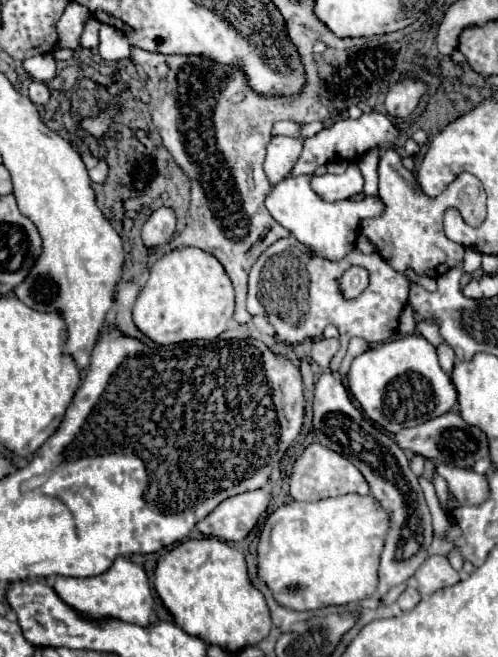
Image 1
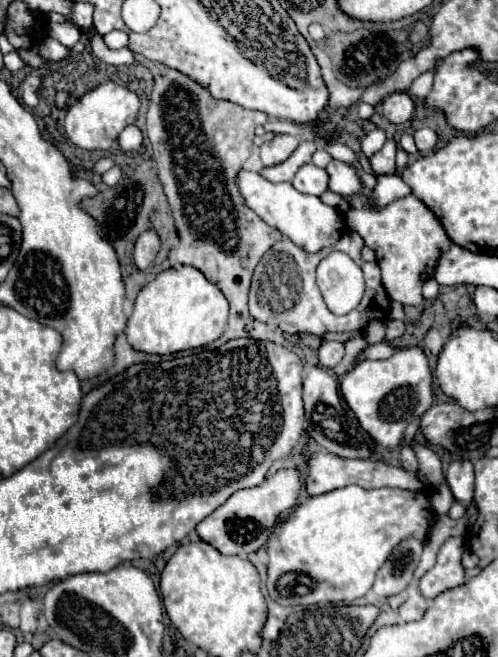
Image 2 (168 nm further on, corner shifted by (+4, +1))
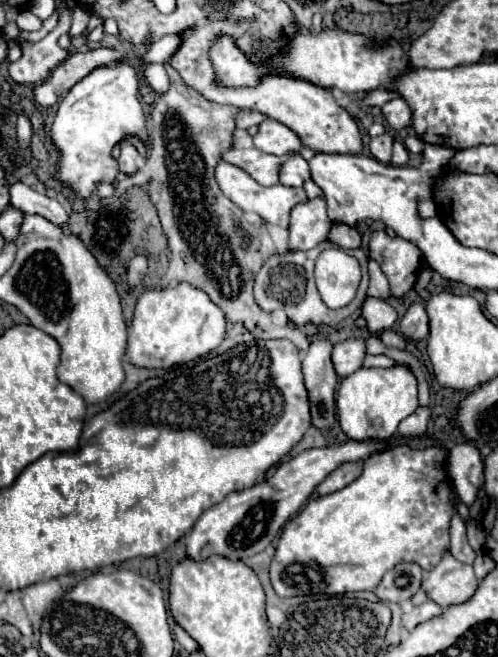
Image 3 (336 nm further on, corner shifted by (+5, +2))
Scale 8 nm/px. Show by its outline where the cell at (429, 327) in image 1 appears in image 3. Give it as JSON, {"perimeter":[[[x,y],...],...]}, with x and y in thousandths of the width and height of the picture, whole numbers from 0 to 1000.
{"perimeter":[[[741,396],[741,420],[745,420],[745,432],[741,432],[737,447],[753,451],[753,454],[765,454],[765,457],[777,457],[785,451],[781,447],[781,429],[769,420],[769,414],[765,414],[765,408],[753,396]]]}

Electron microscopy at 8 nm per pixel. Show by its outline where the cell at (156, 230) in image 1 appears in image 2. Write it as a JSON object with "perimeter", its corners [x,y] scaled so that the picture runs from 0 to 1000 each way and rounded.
{"perimeter":[[[309,349],[289,352],[289,355],[277,361],[273,376],[269,376],[269,400],[273,400],[273,406],[277,406],[281,412],[297,409],[301,400],[309,397],[309,391],[313,391],[317,379],[321,379],[321,364],[317,364],[313,352],[309,352]]]}

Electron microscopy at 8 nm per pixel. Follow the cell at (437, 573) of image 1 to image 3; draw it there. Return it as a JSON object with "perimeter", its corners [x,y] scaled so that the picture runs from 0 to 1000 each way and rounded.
{"perimeter":[[[894,840],[886,855],[849,883],[849,898],[886,925],[942,913],[954,895],[958,880],[950,874],[950,865],[914,852],[906,840]]]}

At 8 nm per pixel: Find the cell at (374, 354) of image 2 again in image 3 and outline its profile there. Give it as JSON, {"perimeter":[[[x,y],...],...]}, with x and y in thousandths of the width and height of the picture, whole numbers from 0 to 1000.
{"perimeter":[[[773,502],[765,508],[765,521],[777,527],[777,530],[801,530],[801,533],[813,533],[813,514],[789,502]]]}

